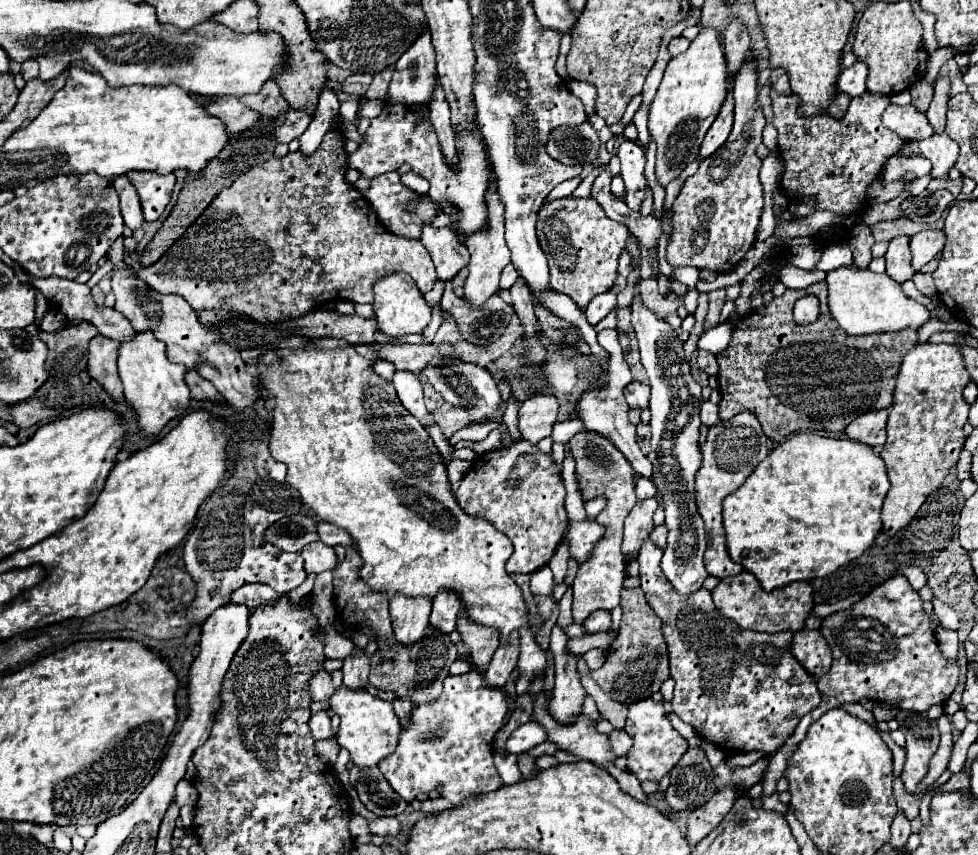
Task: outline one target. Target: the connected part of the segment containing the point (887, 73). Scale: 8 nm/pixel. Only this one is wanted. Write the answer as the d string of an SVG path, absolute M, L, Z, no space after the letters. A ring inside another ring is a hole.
M870 3L858 21L852 53L868 65L866 89L880 95L900 93L920 81L928 59L922 45L922 25L908 3Z

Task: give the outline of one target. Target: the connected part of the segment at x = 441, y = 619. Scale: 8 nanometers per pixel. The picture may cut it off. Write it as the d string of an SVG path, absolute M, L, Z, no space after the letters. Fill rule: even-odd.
M438 593L432 601L432 615L430 615L430 625L442 633L452 633L456 629L456 619L458 619L458 597L454 593Z

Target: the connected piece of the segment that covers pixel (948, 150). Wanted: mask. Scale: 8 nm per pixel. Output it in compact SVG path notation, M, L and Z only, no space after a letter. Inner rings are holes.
M946 133L932 135L920 141L920 153L932 163L932 179L948 181L948 171L958 159L958 143L952 141Z

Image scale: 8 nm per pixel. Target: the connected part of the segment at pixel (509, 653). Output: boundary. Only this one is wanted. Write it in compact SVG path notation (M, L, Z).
M510 637L506 645L500 645L498 651L494 653L488 671L484 673L484 679L490 687L502 687L506 679L510 677L512 669L516 667L518 661L518 637Z

